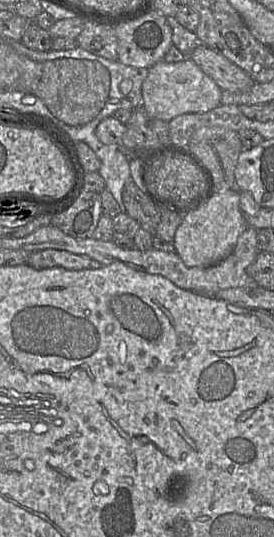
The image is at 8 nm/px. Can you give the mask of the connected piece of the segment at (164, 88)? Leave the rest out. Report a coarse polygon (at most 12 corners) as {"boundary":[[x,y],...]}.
{"boundary":[[190,58],[151,66],[146,113],[166,122],[221,105],[222,89]]}

